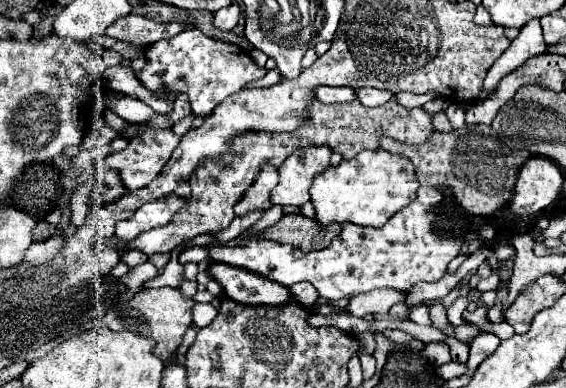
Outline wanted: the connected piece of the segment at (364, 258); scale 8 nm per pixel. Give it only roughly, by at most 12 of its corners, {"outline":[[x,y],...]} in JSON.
{"outline":[[443,193],[383,227],[343,223],[303,253],[251,235],[209,257],[321,299],[435,283],[463,239],[437,229]]}

